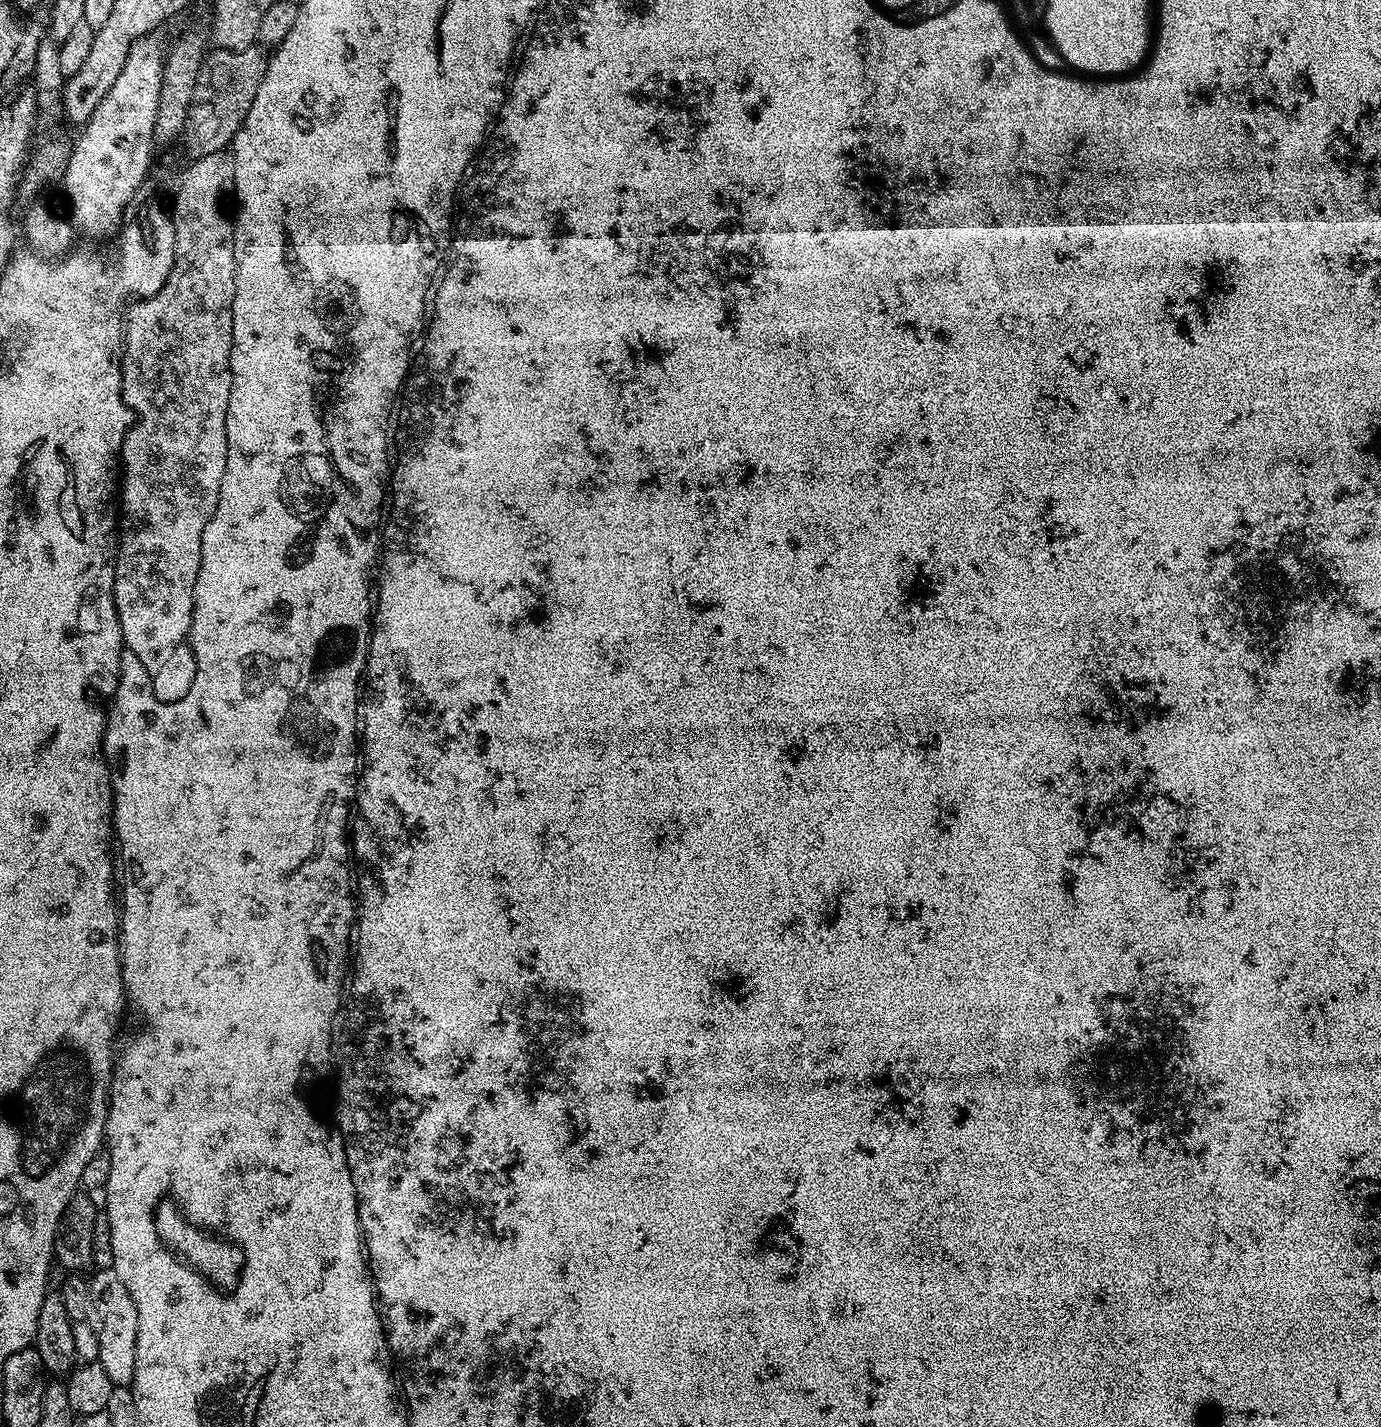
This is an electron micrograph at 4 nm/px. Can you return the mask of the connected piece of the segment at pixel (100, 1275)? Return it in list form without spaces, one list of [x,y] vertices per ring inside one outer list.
[[[111,1270],[93,1271],[88,1286],[90,1310],[86,1322],[98,1338],[98,1363],[102,1370],[106,1370],[112,1385],[131,1385],[138,1342],[138,1310],[134,1306],[134,1298],[130,1298],[130,1290],[126,1290],[122,1278]]]

